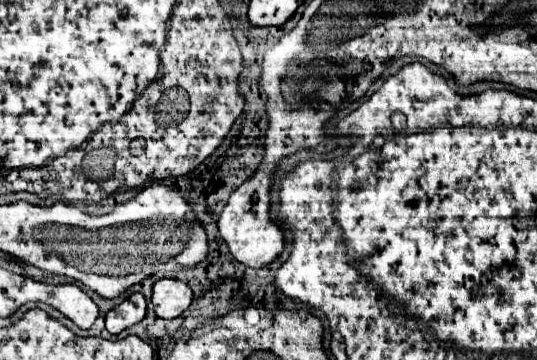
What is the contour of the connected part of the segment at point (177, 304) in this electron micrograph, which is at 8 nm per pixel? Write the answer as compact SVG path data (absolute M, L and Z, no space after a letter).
M159 278L153 286L153 306L159 318L177 318L191 306L193 292L187 282Z

